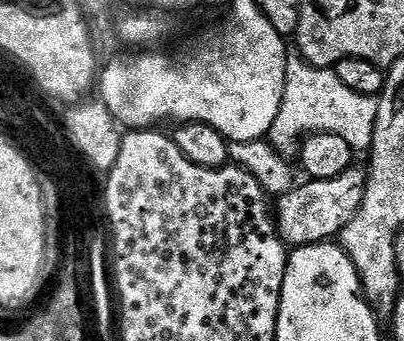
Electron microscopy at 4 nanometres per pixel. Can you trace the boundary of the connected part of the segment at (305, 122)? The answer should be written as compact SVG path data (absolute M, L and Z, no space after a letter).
M300 56L290 57L287 64L287 80L283 88L283 100L275 124L271 124L267 141L284 156L296 155L299 143L311 134L332 132L343 134L348 142L356 143L357 138L366 137L375 128L377 99L351 92L351 88L339 80L336 69L312 66Z

